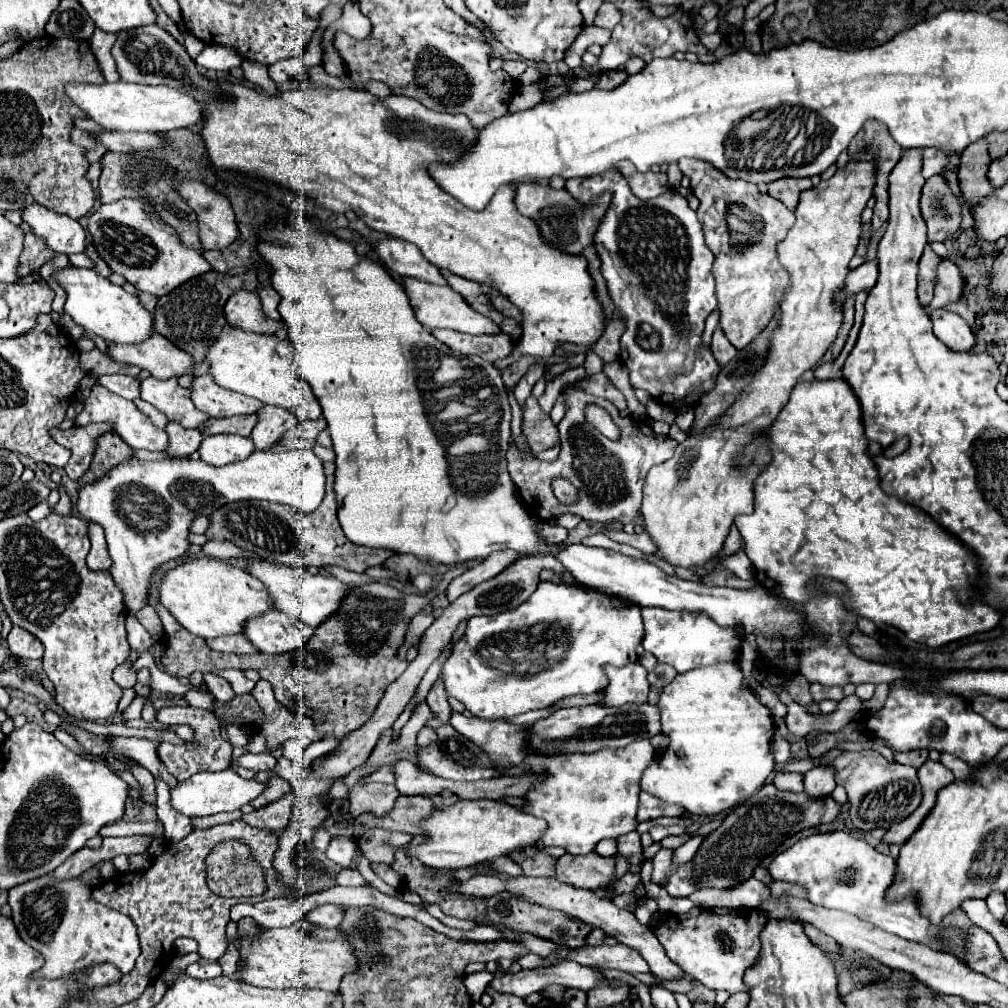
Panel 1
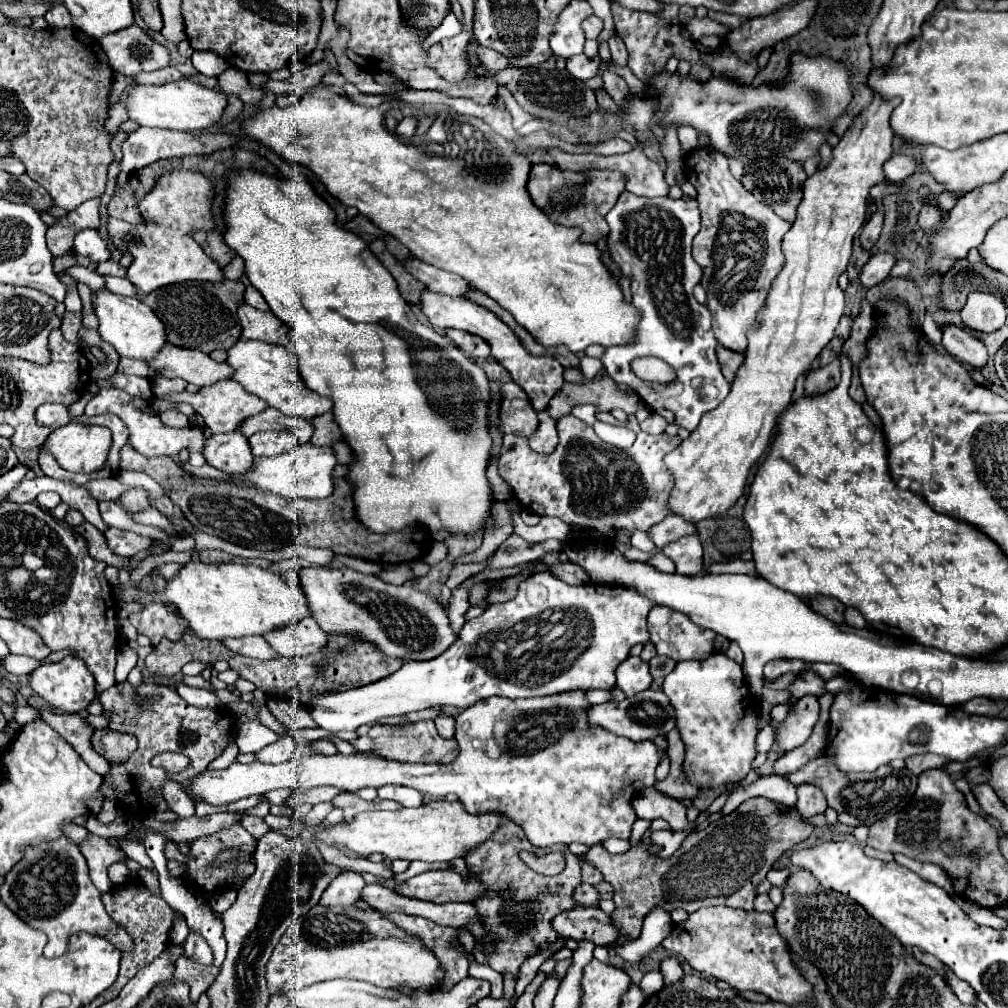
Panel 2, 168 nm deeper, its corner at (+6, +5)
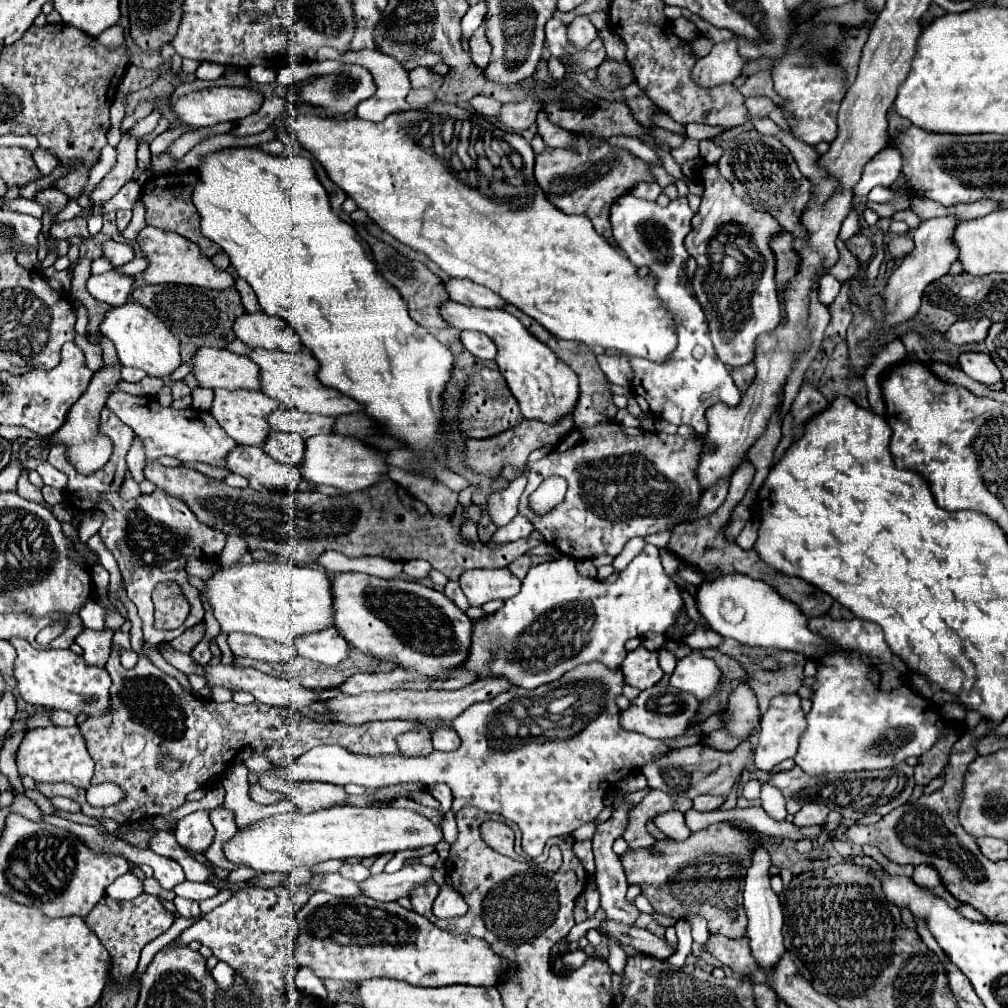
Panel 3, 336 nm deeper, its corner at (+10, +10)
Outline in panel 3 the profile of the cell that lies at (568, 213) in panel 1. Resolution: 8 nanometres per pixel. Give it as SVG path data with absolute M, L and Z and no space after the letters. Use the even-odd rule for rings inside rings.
M578 135L576 143L570 149L546 149L536 155L534 177L548 201L558 207L562 213L584 215L592 221L598 235L610 239L610 205L616 197L628 193L640 181L654 181L648 165L628 153L626 149L610 147L602 139ZM612 165L612 167L606 167Z

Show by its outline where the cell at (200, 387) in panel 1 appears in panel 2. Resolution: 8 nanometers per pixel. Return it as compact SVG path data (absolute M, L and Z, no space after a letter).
M222 380L214 386L200 388L200 392L190 394L190 392L176 392L170 396L170 402L188 402L194 406L194 410L204 418L206 426L218 434L218 432L234 432L242 426L242 422L254 414L260 414L262 410L268 408L268 404L262 398L256 398L254 394L248 394L236 380Z

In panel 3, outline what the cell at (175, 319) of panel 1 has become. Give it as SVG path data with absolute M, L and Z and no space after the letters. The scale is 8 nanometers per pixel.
M144 285L138 287L132 297L136 303L152 309L152 313L156 313L180 339L180 353L184 361L188 361L192 353L202 345L224 349L226 343L236 339L232 325L236 317L244 313L240 293L234 287L216 291L194 285Z

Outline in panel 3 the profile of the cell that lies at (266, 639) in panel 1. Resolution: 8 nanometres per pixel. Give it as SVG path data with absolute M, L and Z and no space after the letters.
M334 627L300 635L294 639L294 645L302 657L324 663L328 667L344 661L344 657L348 657L350 647L348 641L344 641L344 637L340 637L340 633Z

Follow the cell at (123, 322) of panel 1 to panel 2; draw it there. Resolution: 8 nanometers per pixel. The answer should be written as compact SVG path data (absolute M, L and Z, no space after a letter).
M100 290L96 296L96 316L100 322L98 334L104 338L104 342L110 342L120 356L150 362L166 344L164 324L138 298L128 298L128 296L112 294L108 290Z

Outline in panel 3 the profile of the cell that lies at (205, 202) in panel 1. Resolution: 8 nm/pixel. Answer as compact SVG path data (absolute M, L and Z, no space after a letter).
M144 227L138 235L138 245L142 251L142 257L148 261L146 271L142 273L142 279L146 283L180 283L180 285L198 285L208 289L228 289L234 285L234 279L228 271L218 269L208 257L204 257L196 243L188 241L182 235L176 235L172 231L162 231L156 227Z

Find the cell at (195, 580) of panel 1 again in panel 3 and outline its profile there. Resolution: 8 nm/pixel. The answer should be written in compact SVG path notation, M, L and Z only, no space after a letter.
M254 561L252 565L248 563L234 563L230 567L220 567L212 577L204 579L202 581L202 589L200 589L200 597L204 595L208 599L208 605L212 609L212 615L216 617L216 621L220 623L220 631L222 633L232 633L232 631L240 631L240 633L252 633L252 635L258 635L258 637L264 637L264 639L272 639L276 643L288 643L292 641L294 637L298 637L300 633L308 633L308 631L320 631L328 625L332 625L332 595L330 595L330 575L322 569L312 569L312 567L304 567L304 565L294 565L294 563L268 563L268 561Z

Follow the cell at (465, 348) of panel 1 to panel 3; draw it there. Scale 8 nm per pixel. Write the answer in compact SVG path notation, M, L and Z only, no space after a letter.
M462 331L460 341L474 357L478 357L482 361L494 359L494 355L496 355L496 345L492 343L492 339L488 335L484 335L480 331Z

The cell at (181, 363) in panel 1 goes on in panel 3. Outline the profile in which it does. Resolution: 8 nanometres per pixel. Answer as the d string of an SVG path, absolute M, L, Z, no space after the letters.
M200 347L188 367L198 379L200 387L222 387L222 389L260 389L256 365L242 355L234 355L226 349Z

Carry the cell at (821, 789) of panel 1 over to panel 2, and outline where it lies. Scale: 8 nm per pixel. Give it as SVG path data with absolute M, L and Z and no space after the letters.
M802 784L798 788L798 802L796 802L796 810L802 818L812 818L816 814L822 814L826 810L826 798L820 792L820 788L812 786L812 784Z

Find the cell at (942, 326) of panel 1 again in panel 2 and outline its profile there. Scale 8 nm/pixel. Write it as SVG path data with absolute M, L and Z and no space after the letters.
M946 326L942 334L944 334L944 338L942 338L944 348L958 362L968 364L968 366L972 366L976 370L982 370L986 366L986 362L988 362L988 350L968 330L956 328L956 326Z

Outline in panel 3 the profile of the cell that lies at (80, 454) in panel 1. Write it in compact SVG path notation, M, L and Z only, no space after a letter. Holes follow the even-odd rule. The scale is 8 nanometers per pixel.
M108 407L102 409L102 417L100 417L100 429L102 433L106 433L112 443L114 443L114 453L110 457L110 461L96 473L92 475L80 475L72 469L72 465L68 465L66 461L65 449L61 445L52 447L50 455L48 455L48 463L54 465L56 469L60 469L62 473L68 475L68 487L66 487L66 501L76 507L76 509L100 509L106 513L106 519L100 527L100 537L104 541L104 545L110 549L110 553L114 555L114 559L118 561L126 591L130 601L136 605L138 609L138 617L142 619L142 633L144 633L144 641L148 645L164 645L170 643L172 639L176 639L178 635L182 635L184 629L200 623L204 619L204 609L200 599L196 597L196 589L192 585L188 585L186 577L188 573L184 571L184 561L188 555L194 557L214 557L216 553L222 553L224 545L226 545L226 535L200 523L194 513L182 505L180 499L174 499L170 495L166 495L162 489L156 489L150 495L142 495L134 501L124 501L118 497L120 485L124 481L124 471L126 471L126 453L128 453L128 445L132 445L132 441L136 439L134 431L124 425L116 413L112 413ZM174 581L180 589L182 595L186 597L186 601L190 603L190 615L184 621L182 627L174 629L174 631L158 631L154 629L154 605L152 605L152 591L158 583L168 583Z

